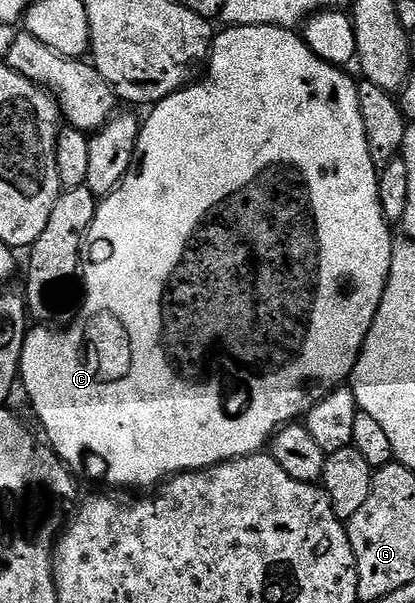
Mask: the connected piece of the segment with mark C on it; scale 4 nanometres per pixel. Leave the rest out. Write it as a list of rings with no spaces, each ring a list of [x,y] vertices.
[[[232,25],[224,30],[224,33],[216,32],[214,34],[205,76],[188,85],[187,88],[179,90],[178,93],[174,93],[171,97],[166,97],[164,101],[158,102],[148,112],[152,113],[148,115],[147,121],[145,117],[142,122],[137,139],[135,162],[132,163],[131,170],[127,172],[125,179],[114,193],[110,193],[109,196],[98,202],[95,218],[87,236],[89,244],[85,249],[85,264],[81,269],[81,282],[83,281],[83,289],[87,292],[87,298],[83,301],[83,310],[80,313],[78,310],[77,320],[73,325],[73,329],[76,329],[79,334],[72,341],[64,343],[63,353],[51,353],[51,337],[47,334],[50,332],[46,328],[35,327],[39,329],[32,328],[28,332],[25,347],[21,351],[21,363],[19,364],[21,389],[27,392],[27,397],[31,400],[31,405],[35,408],[35,413],[39,416],[44,431],[47,432],[45,434],[46,440],[55,450],[56,455],[71,470],[72,474],[79,475],[79,472],[87,465],[89,472],[100,473],[101,476],[107,477],[109,484],[120,485],[123,491],[131,491],[127,489],[147,491],[174,477],[177,473],[192,473],[198,469],[208,469],[219,465],[222,461],[232,461],[234,457],[247,457],[251,453],[258,453],[270,442],[277,430],[282,429],[285,425],[298,422],[317,402],[325,399],[325,395],[329,395],[334,389],[340,388],[355,372],[355,365],[359,361],[359,352],[363,349],[365,339],[373,327],[373,319],[381,307],[381,299],[385,295],[385,287],[389,279],[393,232],[391,233],[392,226],[383,213],[379,198],[380,170],[376,169],[373,159],[369,159],[369,143],[365,139],[365,123],[361,119],[361,103],[359,102],[359,87],[356,78],[351,78],[347,71],[344,71],[340,66],[330,65],[316,55],[295,29],[282,29],[276,25]]]

